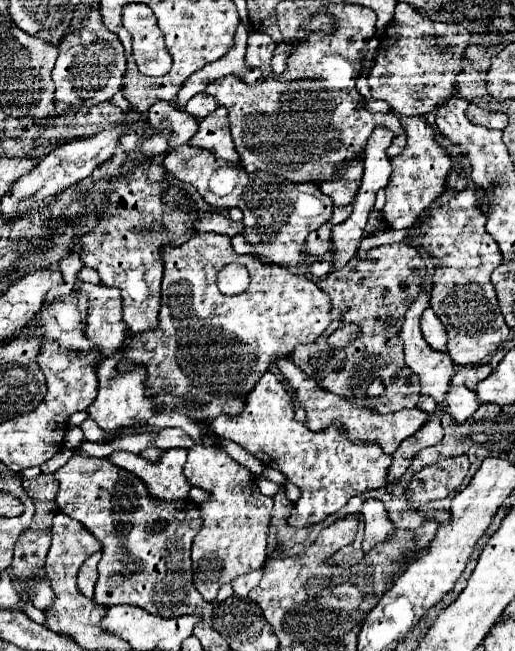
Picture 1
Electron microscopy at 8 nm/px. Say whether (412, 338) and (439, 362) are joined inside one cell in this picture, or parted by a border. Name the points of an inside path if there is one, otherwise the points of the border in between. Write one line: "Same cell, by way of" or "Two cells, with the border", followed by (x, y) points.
Same cell, by way of (414, 351), (426, 360)

